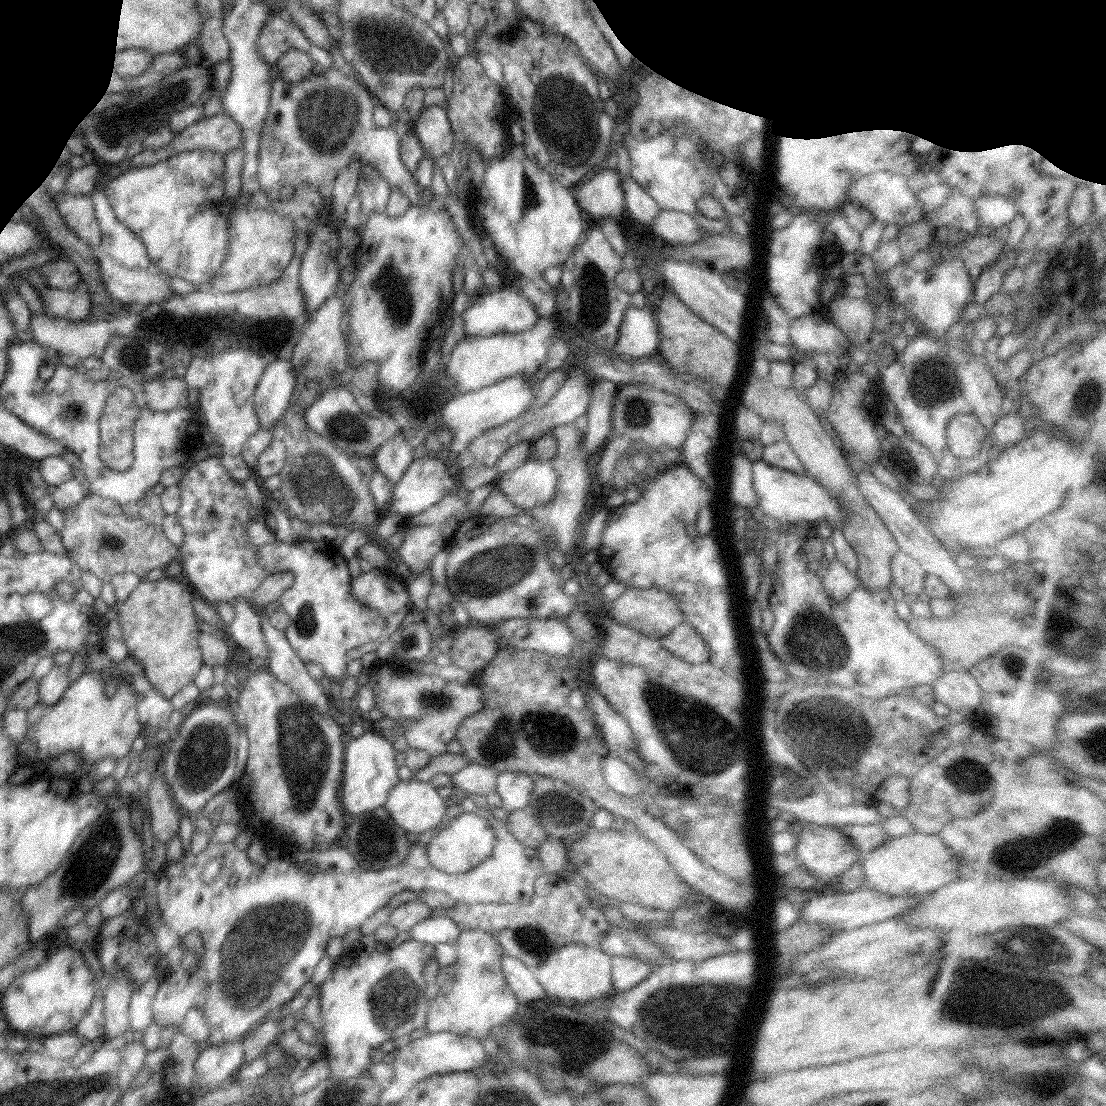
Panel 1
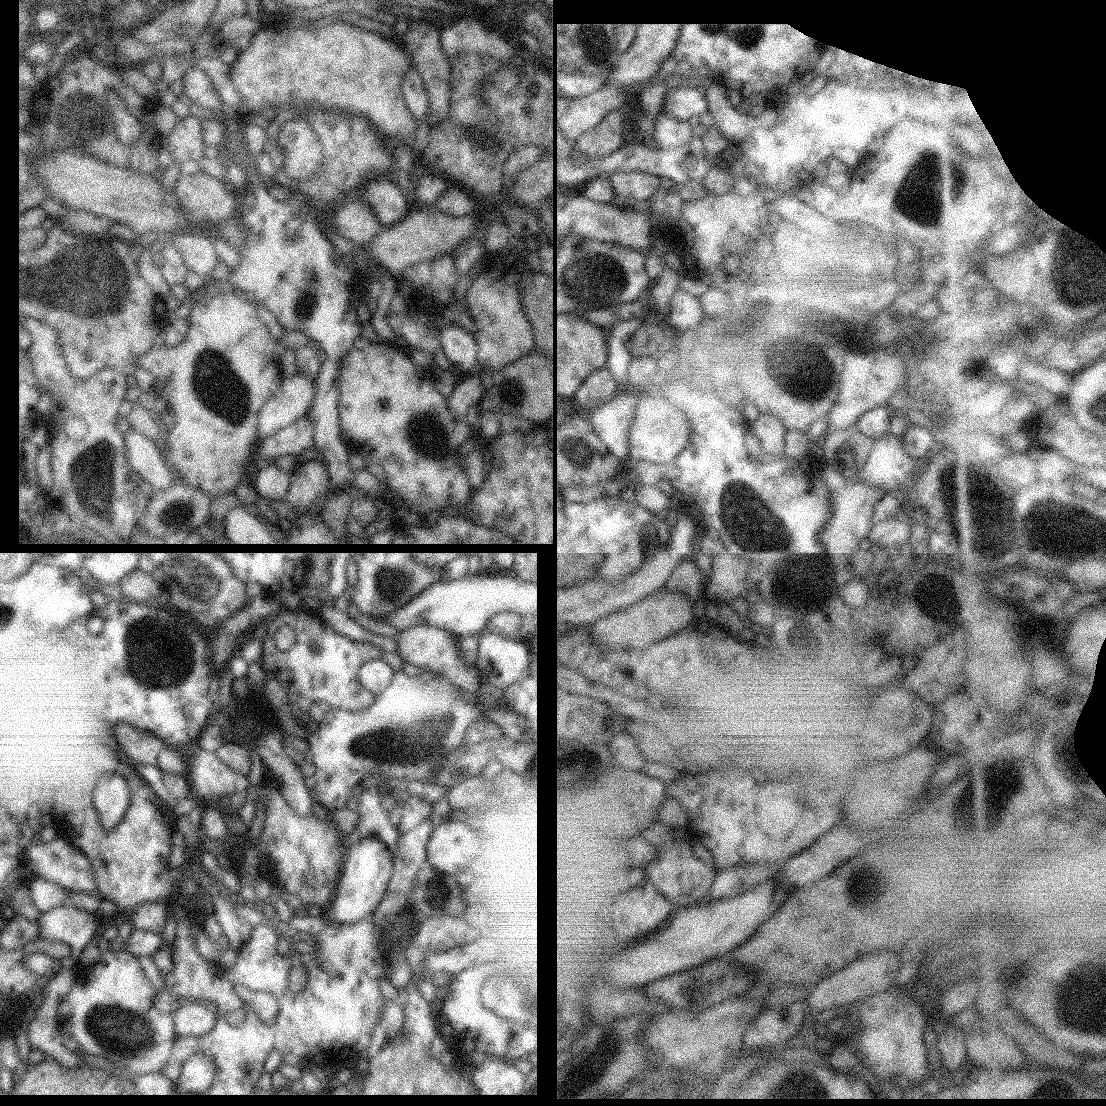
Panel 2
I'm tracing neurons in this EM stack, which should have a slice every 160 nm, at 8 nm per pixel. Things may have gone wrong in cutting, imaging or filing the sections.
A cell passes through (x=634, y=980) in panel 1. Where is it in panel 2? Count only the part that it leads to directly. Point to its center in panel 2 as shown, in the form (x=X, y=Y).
(x=675, y=873)

